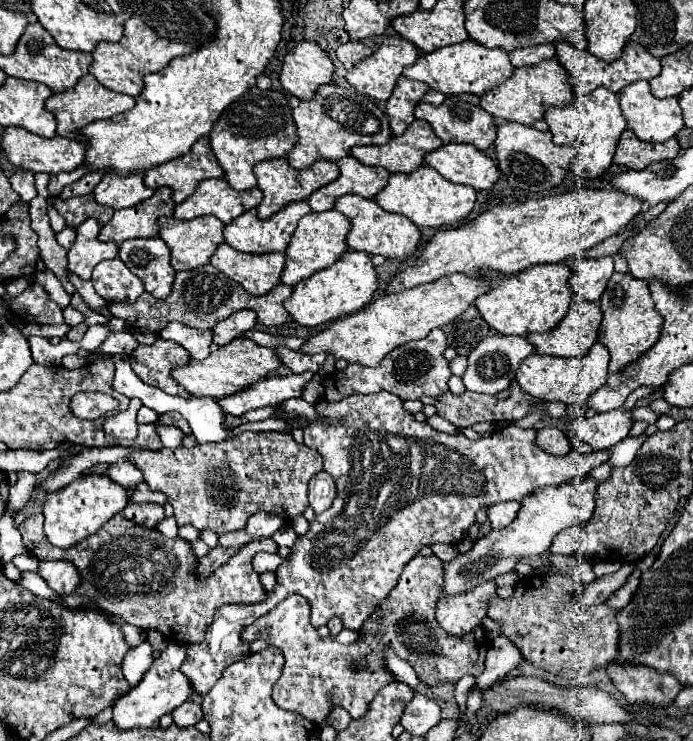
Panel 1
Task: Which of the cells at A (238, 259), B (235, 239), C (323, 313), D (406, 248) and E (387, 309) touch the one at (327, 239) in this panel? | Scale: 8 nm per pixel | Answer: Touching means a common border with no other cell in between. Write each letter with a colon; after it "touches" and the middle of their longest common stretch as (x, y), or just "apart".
A: touches (283, 267)
B: touches (295, 229)
C: touches (319, 269)
D: touches (349, 225)
E: apart

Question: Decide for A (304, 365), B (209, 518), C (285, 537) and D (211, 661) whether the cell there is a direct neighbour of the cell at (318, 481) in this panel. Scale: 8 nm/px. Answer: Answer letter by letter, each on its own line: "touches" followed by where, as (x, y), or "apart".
A: apart
B: touches (308, 487)
C: apart
D: touches (335, 491)

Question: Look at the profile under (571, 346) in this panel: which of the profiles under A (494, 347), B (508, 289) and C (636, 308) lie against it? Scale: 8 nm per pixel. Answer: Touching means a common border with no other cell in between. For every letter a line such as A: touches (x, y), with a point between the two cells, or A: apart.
A: touches (530, 343)
B: touches (556, 324)
C: touches (601, 320)

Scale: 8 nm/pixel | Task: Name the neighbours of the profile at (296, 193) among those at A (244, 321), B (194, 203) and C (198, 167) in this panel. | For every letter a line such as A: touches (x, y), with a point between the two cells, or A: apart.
A: apart
B: touches (262, 195)
C: apart

